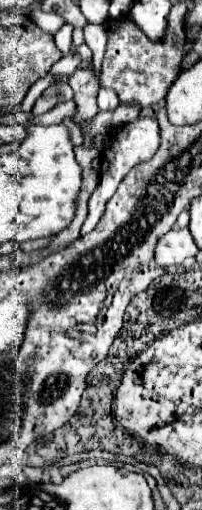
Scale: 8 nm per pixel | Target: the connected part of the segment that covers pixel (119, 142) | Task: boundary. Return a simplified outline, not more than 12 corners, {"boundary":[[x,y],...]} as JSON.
{"boundary":[[155,118],[113,132],[81,234],[93,230],[119,182],[159,146]]}

